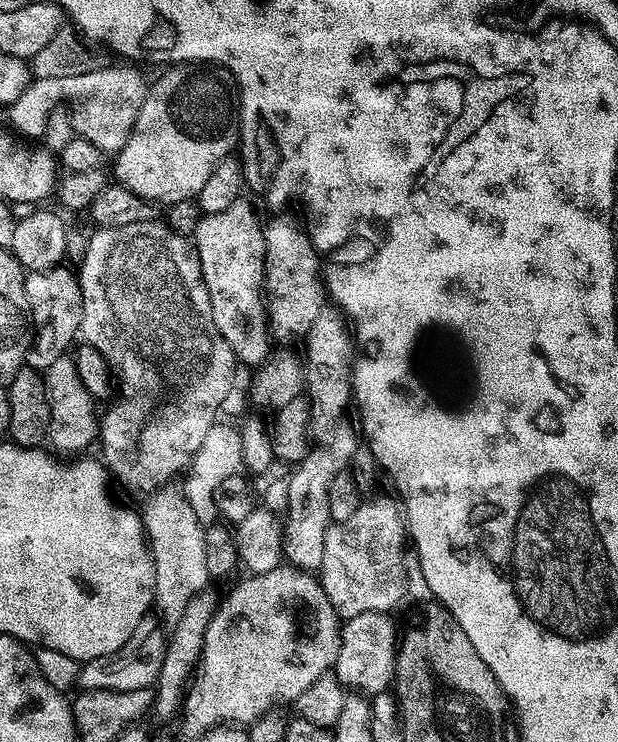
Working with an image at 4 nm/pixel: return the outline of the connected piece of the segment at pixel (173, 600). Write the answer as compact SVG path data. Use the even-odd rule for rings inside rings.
M165 486L147 493L141 519L154 562L155 607L160 607L169 618L175 618L182 614L182 610L186 610L190 598L209 587L210 577L206 570L205 525L200 524L201 513L190 506L184 497L183 487L171 487L174 486Z

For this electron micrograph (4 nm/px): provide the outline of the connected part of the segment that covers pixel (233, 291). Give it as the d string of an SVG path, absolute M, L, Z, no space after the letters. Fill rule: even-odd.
M239 198L221 213L210 213L201 215L201 220L196 224L196 236L194 235L194 247L198 255L200 255L200 265L202 266L202 276L206 282L206 288L210 294L210 304L212 313L214 314L214 324L218 326L218 330L222 334L222 338L226 342L230 342L232 352L236 355L237 361L241 365L259 366L268 359L270 355L270 347L268 348L268 336L270 340L270 321L266 315L266 289L264 286L264 229L265 225L260 224L260 220L256 217L256 212L252 209L252 204L247 198Z

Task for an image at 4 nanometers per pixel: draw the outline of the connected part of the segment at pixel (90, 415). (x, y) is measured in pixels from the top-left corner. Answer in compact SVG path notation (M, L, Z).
M65 354L62 358L58 358L58 362L50 362L50 366L43 369L42 375L46 386L46 398L50 402L50 418L52 419L48 427L47 443L49 445L52 443L51 447L57 453L83 453L80 452L83 448L97 443L100 420L98 412L96 416L97 401L88 393L88 387L84 385L84 380L80 376L80 367L76 365L71 355Z

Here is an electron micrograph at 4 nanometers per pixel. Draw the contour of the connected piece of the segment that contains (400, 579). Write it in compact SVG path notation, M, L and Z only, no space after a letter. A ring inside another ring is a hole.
M388 496L365 499L346 522L333 523L324 535L318 579L341 618L363 612L391 613L404 596L406 521L401 505L393 500Z

